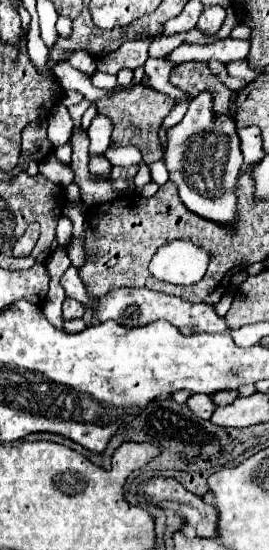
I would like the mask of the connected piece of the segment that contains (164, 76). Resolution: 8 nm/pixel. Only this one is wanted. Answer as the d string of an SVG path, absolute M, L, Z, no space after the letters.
M149 58L145 62L145 74L149 78L149 84L164 94L167 94L175 100L188 99L190 96L176 88L169 82L171 70L173 70L175 62L171 62L169 58Z

